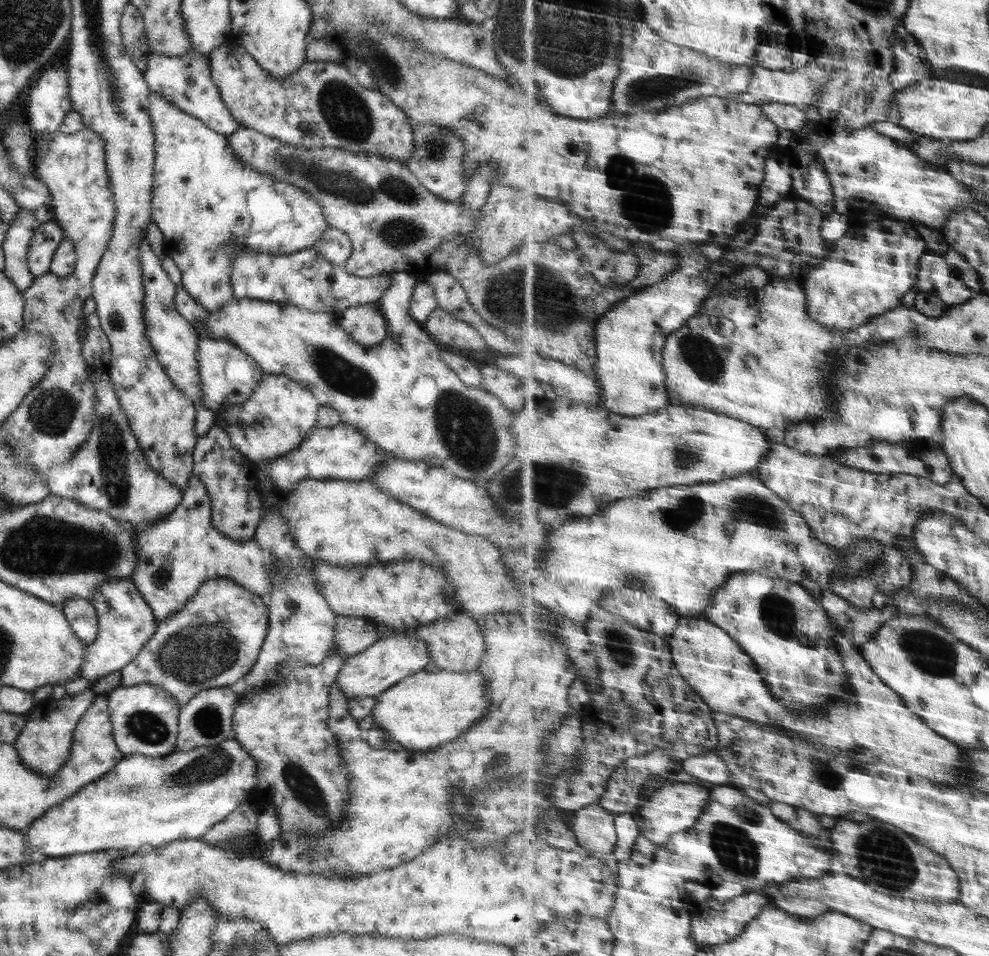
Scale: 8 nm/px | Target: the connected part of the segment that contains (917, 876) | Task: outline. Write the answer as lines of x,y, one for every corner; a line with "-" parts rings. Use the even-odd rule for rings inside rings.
879,819
869,822
843,820
835,826
831,829
830,836
836,855
843,862
844,873
865,880
883,893
898,894
907,899
939,903
961,900
962,880
958,878
952,864
942,854
921,844
903,828

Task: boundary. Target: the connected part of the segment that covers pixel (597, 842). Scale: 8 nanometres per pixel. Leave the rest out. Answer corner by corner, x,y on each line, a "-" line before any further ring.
594,804
576,812
576,816
572,830
579,846
596,853
614,854
619,844
616,815
609,814
601,804

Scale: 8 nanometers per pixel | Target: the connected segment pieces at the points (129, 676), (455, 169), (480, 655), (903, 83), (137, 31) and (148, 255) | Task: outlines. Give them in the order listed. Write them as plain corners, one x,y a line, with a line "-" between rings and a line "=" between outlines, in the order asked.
208,580
200,585
181,609
159,622
155,634
142,646
142,650
121,668
119,686
156,684
162,690
170,692
170,696
174,696
176,704
181,707
188,704
188,700
192,700
194,694
206,688
230,687
250,672
260,654
268,628
268,612
260,596
234,584
234,581
=
410,122
410,125
414,129
414,152
410,160
406,160
406,166
430,194
438,196
440,200
460,203
467,185
464,178
464,166
462,166
462,157
466,148
462,140
452,130
444,130
430,122
428,124
=
459,613
453,618
438,619
416,627
408,627
404,631
396,631
390,627
388,636
398,634
398,636
416,636
424,640
430,662
440,668
441,671
466,672
478,670
478,665
482,664
482,659
486,656
486,643
480,632
478,621
470,616
=
906,24
898,26
897,35
894,52
897,53
898,70
893,74
894,87
900,90
932,79
933,64
922,43
912,39
=
128,3
120,17
120,32
126,54
140,71
147,69
149,41
140,9
=
145,237
138,245
140,264
142,264
142,284
144,294
142,301
142,317
145,325
145,336
154,348
155,360
161,365
162,371
172,380
172,384
190,399
194,406
202,404
202,384
198,373
198,343
199,338
187,320
184,320
174,309
173,299
176,285
169,279
162,268
158,255

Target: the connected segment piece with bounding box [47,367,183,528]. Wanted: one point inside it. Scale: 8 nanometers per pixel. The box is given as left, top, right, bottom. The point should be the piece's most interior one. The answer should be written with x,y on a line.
110,461

